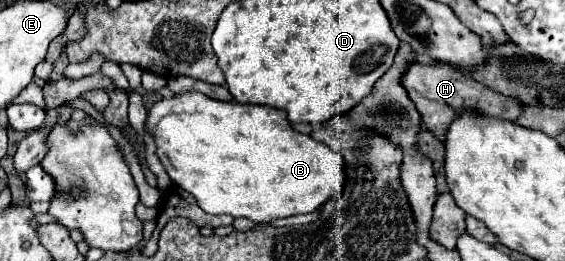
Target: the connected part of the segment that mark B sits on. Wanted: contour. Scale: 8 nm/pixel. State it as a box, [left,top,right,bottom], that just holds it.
[145,89,343,223]

